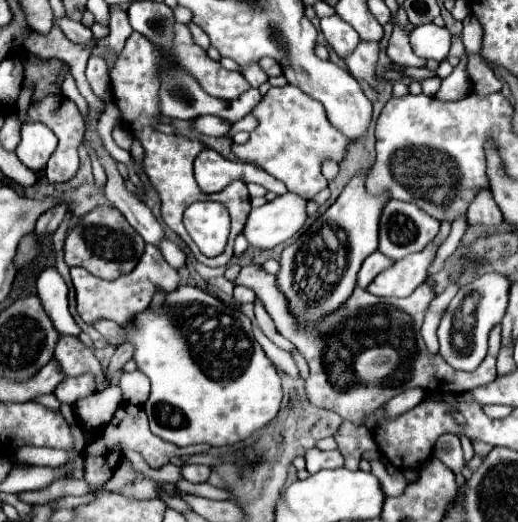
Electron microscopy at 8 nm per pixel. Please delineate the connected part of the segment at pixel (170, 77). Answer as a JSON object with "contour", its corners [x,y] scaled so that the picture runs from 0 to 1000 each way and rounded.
{"contour":[[[319,132],[319,140],[311,144],[311,216],[334,228],[380,228],[388,220],[419,220],[427,228],[438,228],[442,236],[461,232],[469,220],[485,216],[492,209],[492,201],[504,193],[504,178],[496,170],[481,170],[473,174],[473,182],[465,182],[454,193],[434,193],[434,190],[419,190],[400,182],[384,159],[376,159],[376,151],[369,151],[369,144],[361,144],[357,136],[338,132]]]}

